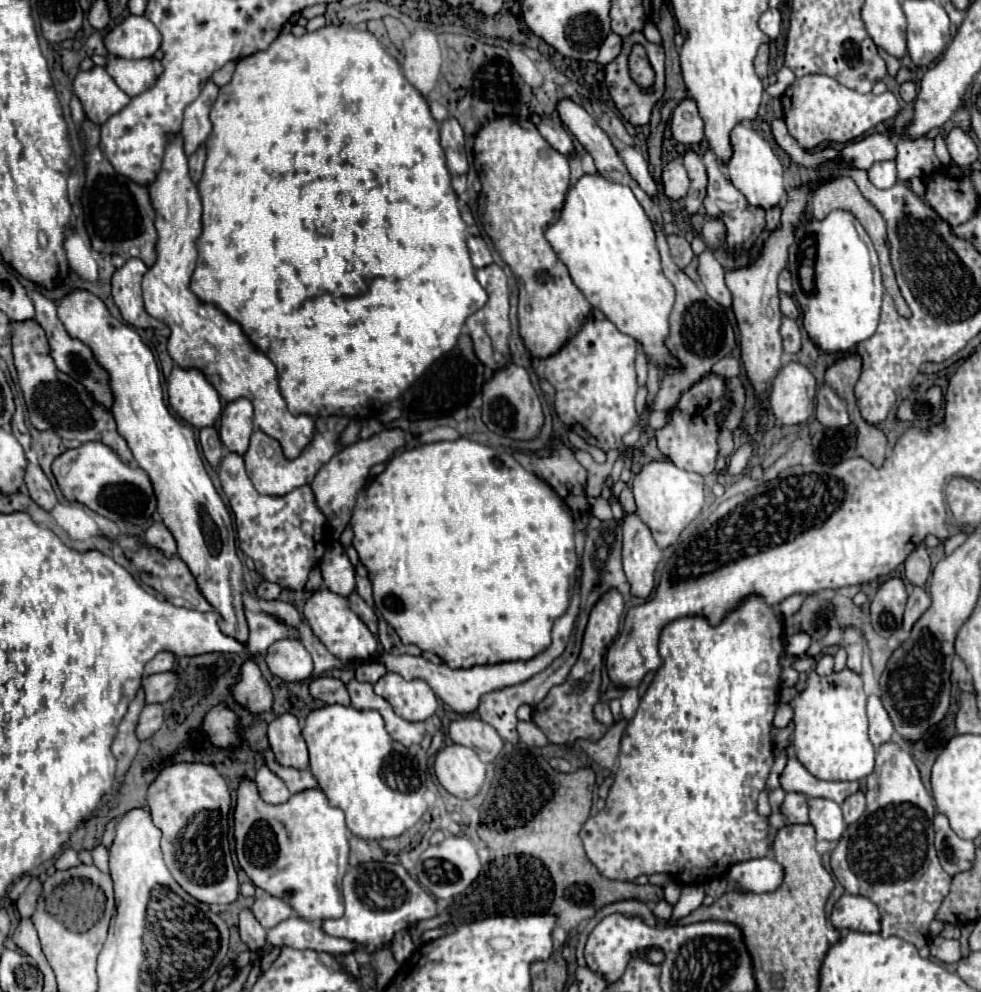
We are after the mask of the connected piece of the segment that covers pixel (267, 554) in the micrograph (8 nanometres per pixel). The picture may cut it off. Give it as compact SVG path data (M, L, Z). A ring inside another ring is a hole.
M237 453L223 457L219 463L219 479L235 515L239 547L255 561L255 571L287 591L303 591L309 571L319 563L329 545L325 517L315 505L311 487L303 485L281 497L261 495L245 471L243 457Z

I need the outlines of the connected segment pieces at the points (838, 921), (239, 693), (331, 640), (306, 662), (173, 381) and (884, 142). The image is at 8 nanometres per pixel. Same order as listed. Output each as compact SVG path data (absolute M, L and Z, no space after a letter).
M841 895L841 899L835 903L831 913L831 923L835 929L853 929L853 931L867 931L867 933L879 933L881 917L877 907L861 895Z
M247 661L241 667L241 681L233 687L233 695L239 705L249 707L251 711L267 711L273 705L273 693L253 661Z
M317 589L305 603L305 621L313 629L313 635L339 659L353 661L361 659L367 661L379 649L377 637L367 629L367 625L349 609L349 601L329 589Z
M287 637L275 641L265 653L267 667L283 681L303 681L311 677L313 659L299 639Z
M173 367L167 379L167 395L175 413L197 429L215 425L221 413L219 393L205 373L195 367Z
M873 133L861 141L855 141L841 151L843 159L859 169L869 169L877 161L897 157L897 141L889 133Z

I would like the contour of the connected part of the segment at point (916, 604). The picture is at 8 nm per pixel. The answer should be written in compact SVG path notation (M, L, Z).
M915 587L913 593L909 595L909 601L907 601L907 609L905 609L905 617L903 617L903 629L909 633L915 625L915 621L919 621L919 617L929 609L931 605L931 599L929 595L925 593L925 589L921 587Z

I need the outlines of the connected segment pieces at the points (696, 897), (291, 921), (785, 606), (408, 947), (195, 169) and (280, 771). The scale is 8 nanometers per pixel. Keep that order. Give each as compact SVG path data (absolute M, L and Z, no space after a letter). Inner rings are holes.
M685 885L681 899L673 907L673 915L669 919L669 925L675 925L677 919L681 919L681 917L689 915L691 911L695 911L697 907L701 907L703 899L705 899L705 891L703 891L701 885Z
M289 917L287 921L281 921L279 925L271 927L267 931L267 941L275 947L291 947L291 949L313 949L313 951L325 951L331 955L349 953L357 945L347 939L337 939L321 931L319 925L307 923L303 919Z
M795 593L795 595L787 597L787 599L783 599L783 601L777 605L777 607L779 607L779 613L781 613L783 617L791 617L791 615L795 615L795 613L799 611L803 599L805 599L803 593Z
M399 931L399 933L393 937L393 941L391 941L391 953L395 955L397 963L405 963L407 957L409 957L413 951L415 951L415 945L413 945L409 933L407 933L407 931Z
M201 145L195 153L189 155L189 175L195 183L201 179L203 165L205 165L205 145Z
M271 749L263 751L263 761L265 761L265 765L267 765L277 777L283 779L283 783L287 785L287 789L289 789L291 793L299 793L299 791L303 791L303 789L317 787L317 781L313 779L313 775L311 775L309 769L301 771L301 769L291 769L291 767L279 765L279 761L275 761L275 755L271 753Z

